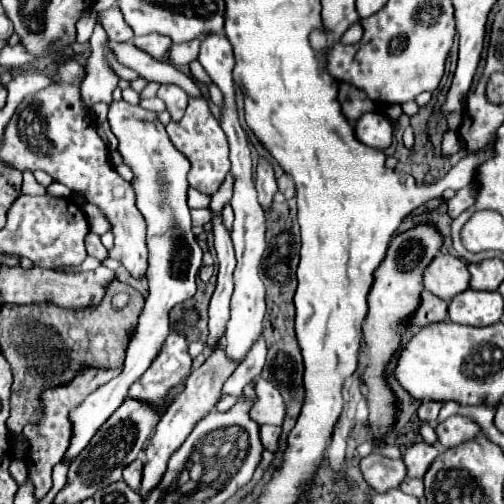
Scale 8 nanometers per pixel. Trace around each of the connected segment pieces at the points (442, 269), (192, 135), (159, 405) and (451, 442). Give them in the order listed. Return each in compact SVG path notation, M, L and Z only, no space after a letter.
M439 253L433 259L431 267L427 267L425 271L425 289L447 301L467 291L469 281L471 273L467 269L467 263L449 253Z
M203 95L189 97L189 107L187 107L183 119L171 121L165 129L167 129L171 143L175 143L175 147L191 161L191 171L187 175L189 185L201 193L215 193L219 189L219 185L225 181L225 177L229 175L231 161L229 161L227 137L209 107L209 99Z
M169 333L167 343L163 343L163 355L155 359L153 367L143 375L143 379L133 383L129 397L155 407L155 411L163 415L167 411L167 393L185 383L185 379L191 375L191 363L187 339L183 335Z
M451 417L445 423L439 423L435 431L439 435L439 445L447 449L457 447L481 433L479 425L469 417Z

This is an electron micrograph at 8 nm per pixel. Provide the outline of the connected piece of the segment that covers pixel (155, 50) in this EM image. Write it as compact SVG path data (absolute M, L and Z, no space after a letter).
M151 33L151 35L145 35L145 37L135 37L133 45L137 45L139 49L147 51L149 55L153 55L157 59L163 59L167 49L171 47L171 39L159 35L159 33Z

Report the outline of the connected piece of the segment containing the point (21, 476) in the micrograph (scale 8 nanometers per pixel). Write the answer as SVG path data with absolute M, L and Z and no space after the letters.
M12 457L9 466L9 472L11 473L11 476L13 477L13 479L15 479L19 486L25 482L27 470L24 461Z

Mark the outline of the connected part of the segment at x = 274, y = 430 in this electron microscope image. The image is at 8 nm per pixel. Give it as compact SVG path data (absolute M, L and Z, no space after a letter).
M261 425L261 439L263 439L265 449L277 451L277 449L279 449L279 437L281 437L281 427Z

